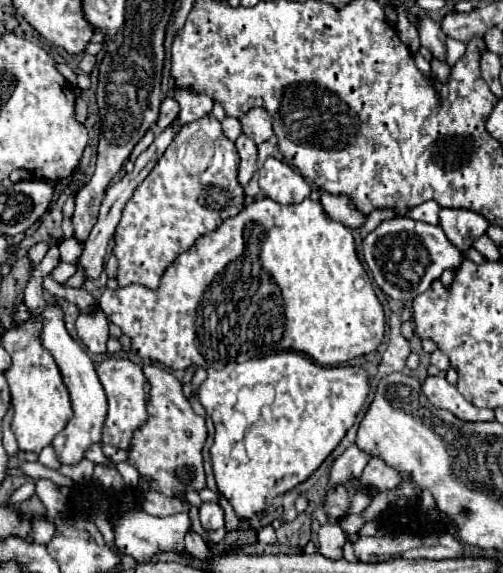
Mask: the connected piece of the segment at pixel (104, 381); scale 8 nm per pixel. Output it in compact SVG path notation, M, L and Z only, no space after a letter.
M127 357L103 359L97 365L97 375L109 401L109 413L107 413L107 421L103 427L103 443L127 450L133 441L135 431L147 423L147 409L145 409L145 381L147 379L141 367L137 367Z

